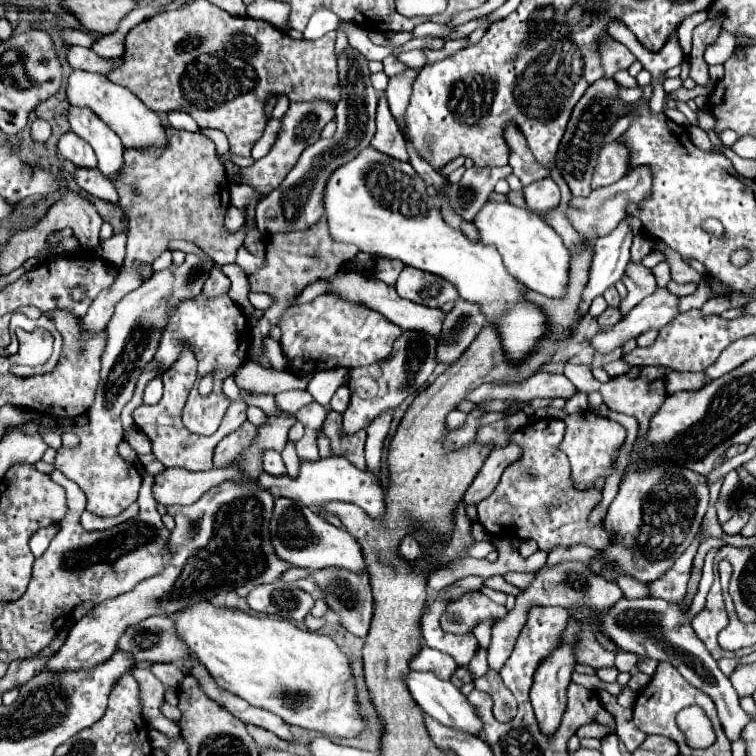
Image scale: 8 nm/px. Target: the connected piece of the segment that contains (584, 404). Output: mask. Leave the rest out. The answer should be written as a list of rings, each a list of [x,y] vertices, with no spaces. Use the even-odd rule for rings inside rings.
[[[582,391],[574,393],[574,395],[568,399],[568,403],[566,403],[564,409],[566,409],[568,413],[580,413],[580,411],[586,411],[586,409],[588,409],[588,393],[582,393]]]

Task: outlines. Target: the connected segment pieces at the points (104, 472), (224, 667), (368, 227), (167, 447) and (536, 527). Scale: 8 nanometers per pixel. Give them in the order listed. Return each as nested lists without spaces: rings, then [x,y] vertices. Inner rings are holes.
[[[186,255],[182,265],[170,265],[168,269],[154,271],[154,275],[144,281],[136,291],[128,293],[116,305],[116,311],[106,327],[106,349],[102,355],[100,385],[96,391],[96,401],[88,411],[90,425],[86,427],[64,427],[64,431],[74,431],[80,437],[76,447],[60,447],[56,451],[54,467],[62,471],[68,479],[78,483],[86,495],[86,509],[98,517],[116,517],[128,505],[138,499],[140,491],[140,473],[132,463],[126,463],[118,453],[116,445],[122,441],[122,421],[120,411],[132,399],[136,379],[140,377],[144,365],[154,359],[154,353],[160,345],[164,325],[168,323],[168,313],[184,299],[200,295],[208,273],[214,269],[214,263],[208,257]]]
[[[206,601],[176,613],[174,623],[180,639],[186,641],[190,651],[200,659],[200,663],[204,663],[218,687],[242,697],[250,705],[276,713],[290,725],[318,731],[328,737],[358,737],[366,729],[364,715],[356,701],[356,681],[352,679],[350,659],[330,637],[298,629],[294,623],[284,619],[254,617],[226,607],[216,609]]]
[[[366,147],[356,159],[332,173],[324,207],[334,241],[352,243],[374,257],[398,259],[404,265],[444,277],[456,287],[460,299],[480,305],[486,323],[496,325],[510,363],[524,363],[548,335],[550,323],[544,311],[526,299],[528,287],[504,269],[496,247],[472,241],[460,229],[446,225],[432,197],[426,195],[426,183],[410,163]]]
[[[184,349],[180,359],[162,375],[162,383],[164,383],[164,395],[156,405],[140,405],[138,409],[132,411],[132,419],[136,423],[138,429],[142,429],[150,443],[152,443],[152,453],[154,457],[164,465],[164,467],[184,467],[190,471],[208,471],[212,469],[212,451],[218,445],[218,441],[222,437],[226,437],[228,433],[236,431],[244,421],[246,421],[246,405],[242,403],[232,403],[222,419],[220,429],[212,435],[212,437],[204,437],[204,435],[196,435],[190,433],[184,423],[182,423],[182,409],[186,405],[186,397],[190,393],[190,389],[196,383],[196,357],[190,349]]]
[[[540,419],[512,435],[512,443],[522,447],[522,457],[512,463],[492,495],[478,503],[478,521],[494,537],[504,539],[534,539],[540,549],[552,551],[554,547],[588,545],[604,549],[612,537],[604,533],[604,523],[590,525],[588,517],[592,509],[602,501],[604,481],[596,481],[592,489],[576,489],[570,477],[570,461],[558,451],[564,437],[564,421]]]

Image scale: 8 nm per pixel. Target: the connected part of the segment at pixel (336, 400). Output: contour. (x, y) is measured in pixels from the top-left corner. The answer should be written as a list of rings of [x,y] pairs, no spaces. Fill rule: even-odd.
[[[342,385],[342,387],[334,393],[334,397],[332,397],[332,401],[330,401],[330,409],[336,411],[336,413],[344,413],[344,409],[348,407],[348,401],[350,401],[350,389],[348,389],[346,385]]]

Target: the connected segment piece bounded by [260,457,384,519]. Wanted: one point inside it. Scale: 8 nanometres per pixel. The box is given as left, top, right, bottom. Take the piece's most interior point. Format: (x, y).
(336, 479)

